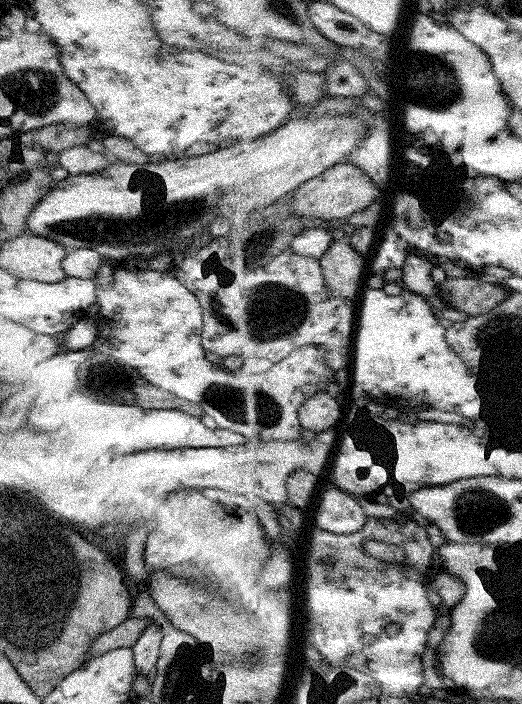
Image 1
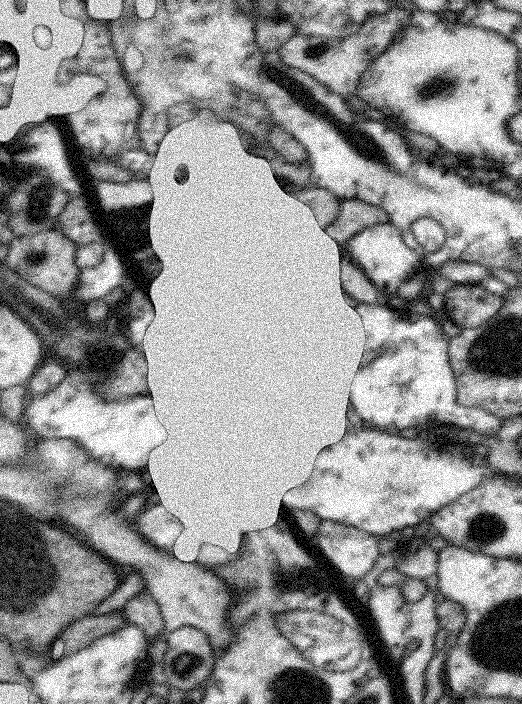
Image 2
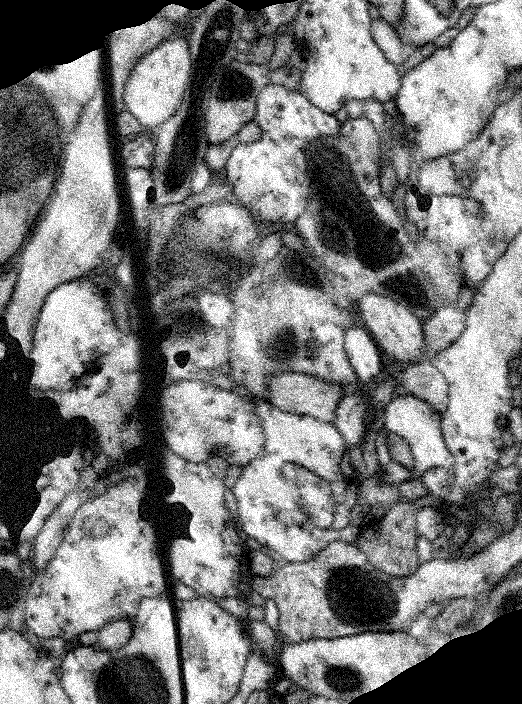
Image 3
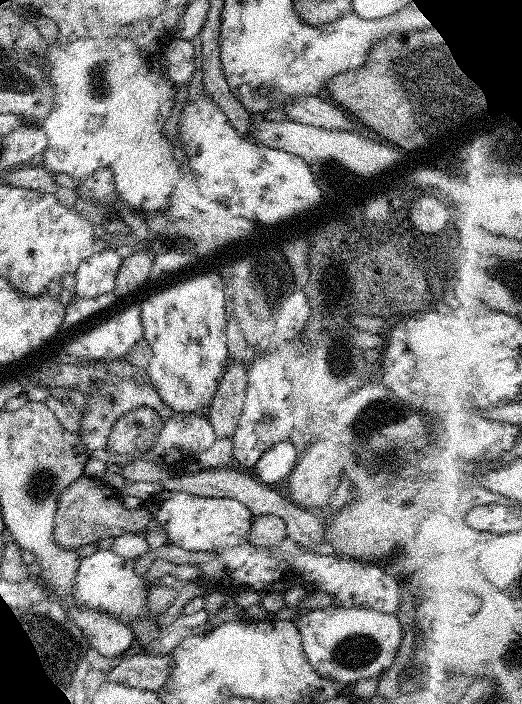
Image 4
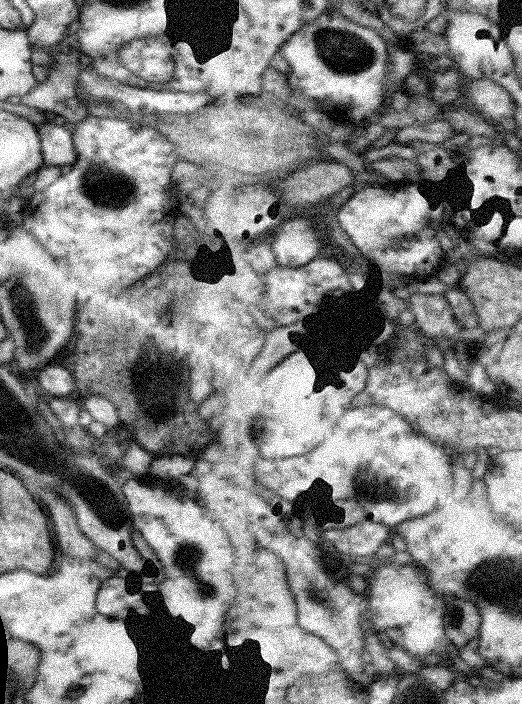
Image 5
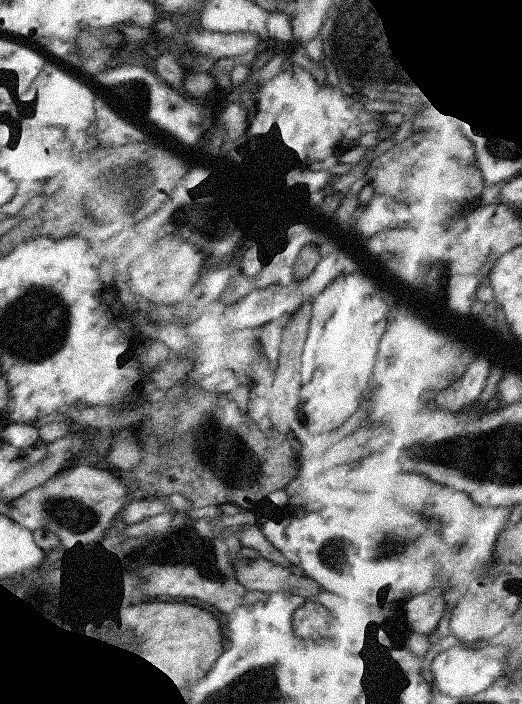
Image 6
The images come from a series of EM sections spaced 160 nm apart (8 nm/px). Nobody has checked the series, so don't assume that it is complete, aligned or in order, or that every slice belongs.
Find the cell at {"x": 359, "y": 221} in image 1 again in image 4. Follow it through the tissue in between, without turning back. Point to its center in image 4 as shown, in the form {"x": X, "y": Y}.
{"x": 267, "y": 530}

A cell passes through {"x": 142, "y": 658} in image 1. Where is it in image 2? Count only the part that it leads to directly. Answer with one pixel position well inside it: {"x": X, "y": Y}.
{"x": 138, "y": 608}

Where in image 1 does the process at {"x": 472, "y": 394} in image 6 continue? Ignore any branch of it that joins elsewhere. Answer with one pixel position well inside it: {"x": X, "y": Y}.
{"x": 332, "y": 510}

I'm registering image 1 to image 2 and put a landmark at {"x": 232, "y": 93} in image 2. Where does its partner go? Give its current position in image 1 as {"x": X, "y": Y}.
{"x": 266, "y": 52}

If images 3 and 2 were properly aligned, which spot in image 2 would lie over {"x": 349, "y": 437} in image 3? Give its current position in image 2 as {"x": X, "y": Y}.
{"x": 360, "y": 301}

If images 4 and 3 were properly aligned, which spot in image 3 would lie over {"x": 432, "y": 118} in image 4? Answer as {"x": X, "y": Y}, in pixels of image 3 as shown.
{"x": 32, "y": 153}

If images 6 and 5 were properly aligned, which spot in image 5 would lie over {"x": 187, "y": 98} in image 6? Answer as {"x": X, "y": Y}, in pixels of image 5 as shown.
{"x": 401, "y": 91}

